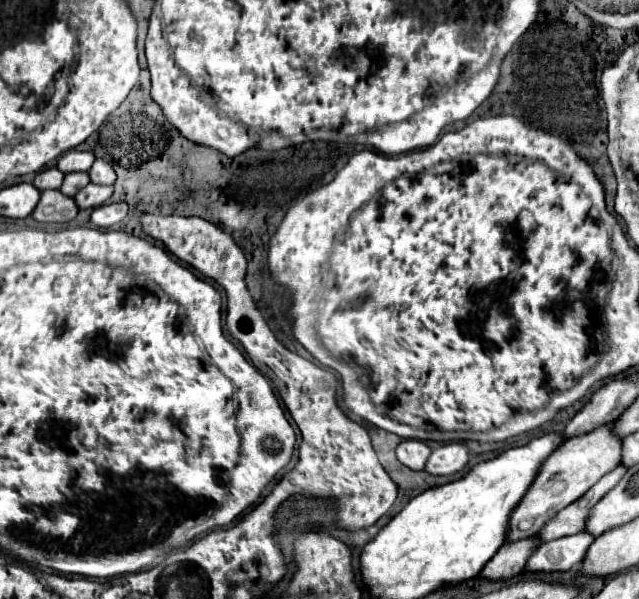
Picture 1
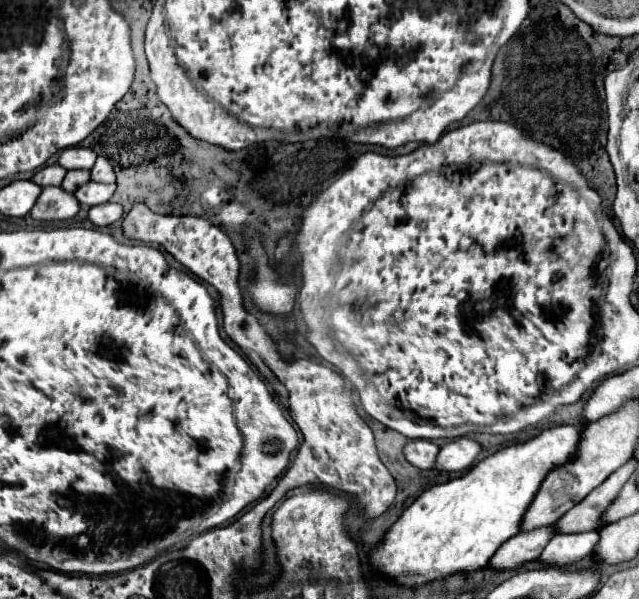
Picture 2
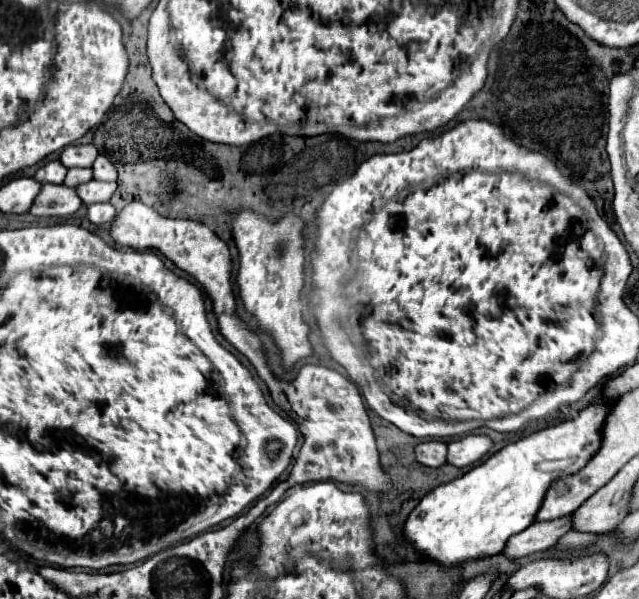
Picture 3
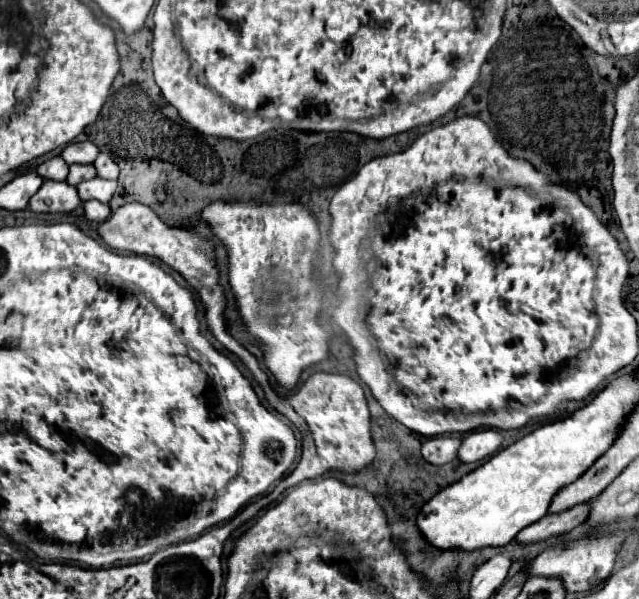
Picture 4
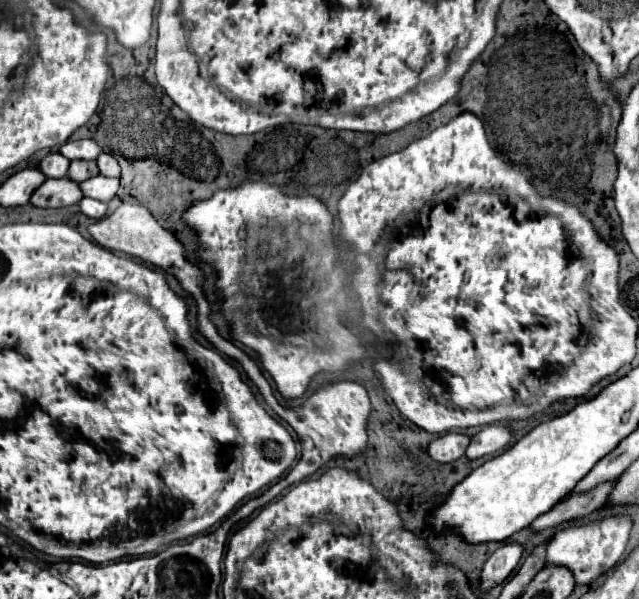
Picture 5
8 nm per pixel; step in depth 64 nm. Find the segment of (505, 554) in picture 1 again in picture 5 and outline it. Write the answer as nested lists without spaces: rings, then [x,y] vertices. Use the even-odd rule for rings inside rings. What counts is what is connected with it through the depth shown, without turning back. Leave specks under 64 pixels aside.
[[[618,478],[602,482],[600,486],[594,486],[592,490],[586,490],[584,494],[566,496],[552,510],[548,510],[540,518],[536,518],[532,522],[532,528],[534,530],[544,530],[548,526],[558,526],[558,524],[562,524],[566,520],[576,520],[576,518],[588,516],[590,512],[594,512],[596,508],[600,508],[608,500],[608,496],[612,494],[616,482],[618,482]]]

